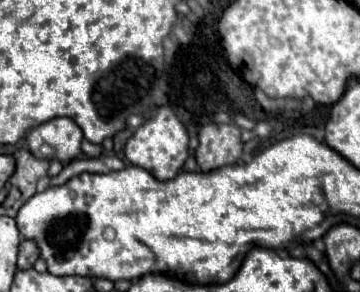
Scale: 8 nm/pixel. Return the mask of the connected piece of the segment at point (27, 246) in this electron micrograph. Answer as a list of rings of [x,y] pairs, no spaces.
[[[21,241],[19,245],[19,259],[17,259],[17,269],[25,271],[31,269],[33,263],[39,259],[39,249],[31,241]]]

